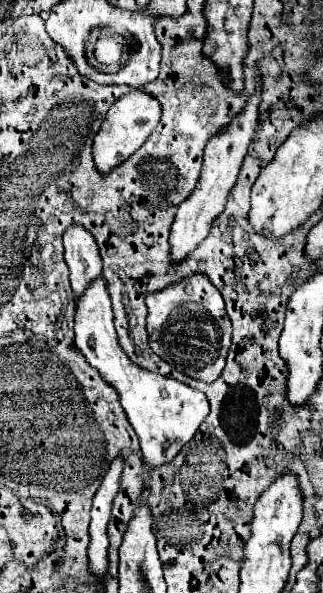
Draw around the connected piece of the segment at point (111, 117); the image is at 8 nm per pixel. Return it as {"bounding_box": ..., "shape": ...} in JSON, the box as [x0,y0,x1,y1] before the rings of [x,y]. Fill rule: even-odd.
{"bounding_box":[93,90,161,174],"shape":[[[129,90],[123,94],[107,112],[99,132],[93,138],[93,162],[99,174],[109,174],[115,166],[125,162],[135,150],[137,150],[137,140],[147,140],[149,134],[155,130],[159,124],[161,106],[153,96],[149,96],[143,90]]]}

